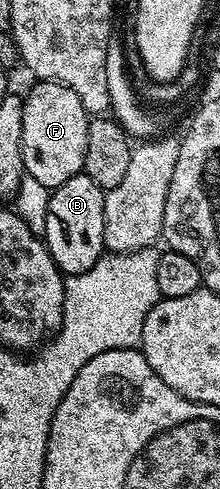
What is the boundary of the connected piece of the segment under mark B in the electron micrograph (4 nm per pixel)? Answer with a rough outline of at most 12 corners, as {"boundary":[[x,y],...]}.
{"boundary":[[85,172],[51,190],[41,236],[60,273],[104,256],[104,196]]}

